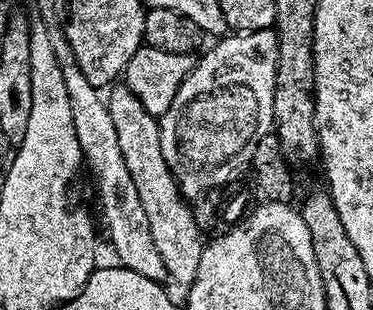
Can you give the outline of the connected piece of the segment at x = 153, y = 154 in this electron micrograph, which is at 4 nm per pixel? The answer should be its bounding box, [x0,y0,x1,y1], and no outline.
[106,86,205,289]

